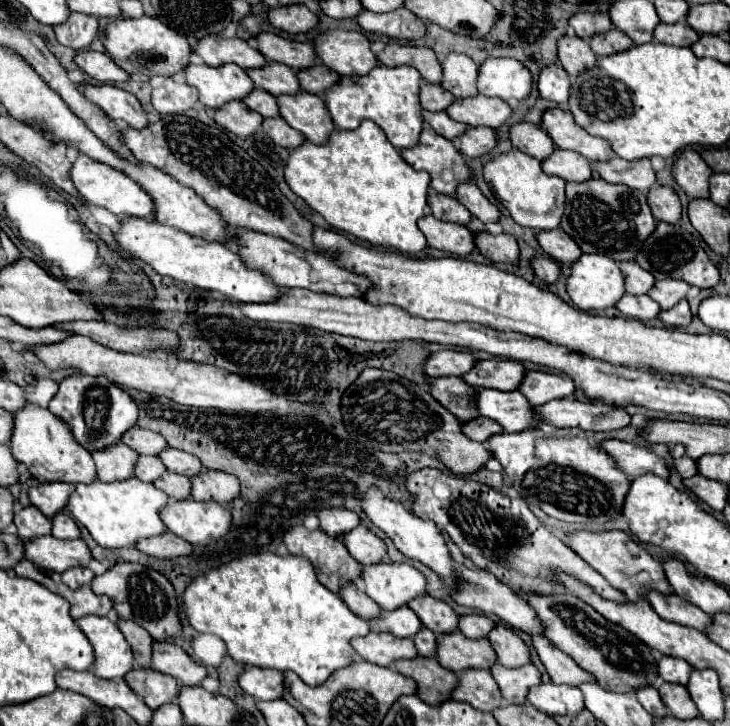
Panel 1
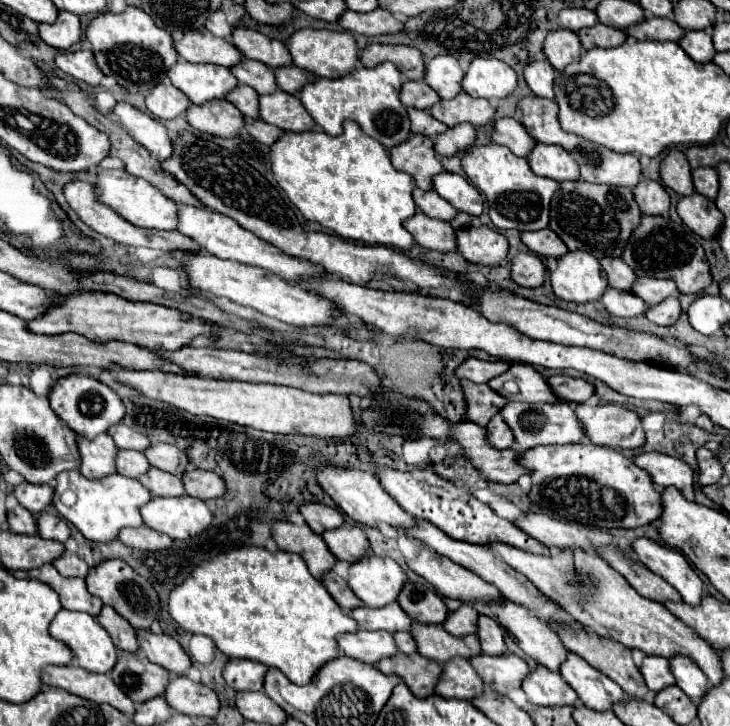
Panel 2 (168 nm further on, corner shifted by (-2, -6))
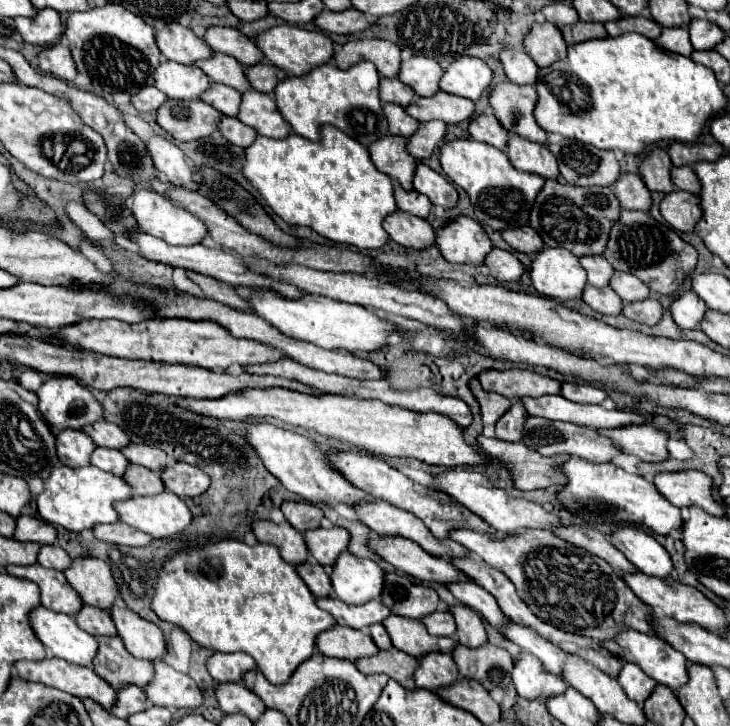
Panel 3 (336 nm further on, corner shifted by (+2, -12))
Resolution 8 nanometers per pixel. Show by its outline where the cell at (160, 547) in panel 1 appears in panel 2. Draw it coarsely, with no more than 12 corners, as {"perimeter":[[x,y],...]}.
{"perimeter":[[148,526],[124,528],[118,538],[126,546],[160,552],[174,544]]}

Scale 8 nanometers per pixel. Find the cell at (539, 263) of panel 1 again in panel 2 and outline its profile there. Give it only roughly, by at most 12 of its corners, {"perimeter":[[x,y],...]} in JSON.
{"perimeter":[[532,252],[512,260],[512,280],[526,288],[542,286],[546,266]]}

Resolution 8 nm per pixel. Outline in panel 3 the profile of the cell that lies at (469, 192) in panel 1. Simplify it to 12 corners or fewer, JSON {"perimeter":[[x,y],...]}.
{"perimeter":[[416,160],[412,186],[434,206],[454,208],[456,188],[438,172]]}

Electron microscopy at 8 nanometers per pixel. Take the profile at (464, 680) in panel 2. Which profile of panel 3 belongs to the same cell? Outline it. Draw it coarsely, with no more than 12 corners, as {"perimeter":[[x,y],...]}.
{"perimeter":[[430,652],[418,660],[416,686],[450,686],[458,668],[448,652]]}

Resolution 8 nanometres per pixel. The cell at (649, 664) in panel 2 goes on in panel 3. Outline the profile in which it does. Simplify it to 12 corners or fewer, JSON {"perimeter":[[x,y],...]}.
{"perimeter":[[624,664],[616,680],[642,704],[656,686],[636,664]]}

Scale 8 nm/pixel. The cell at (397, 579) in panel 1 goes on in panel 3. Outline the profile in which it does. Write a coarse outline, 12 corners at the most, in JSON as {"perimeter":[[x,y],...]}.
{"perimeter":[[342,552],[330,580],[338,600],[380,598],[384,572],[370,558]]}

